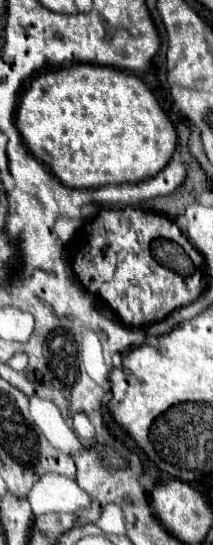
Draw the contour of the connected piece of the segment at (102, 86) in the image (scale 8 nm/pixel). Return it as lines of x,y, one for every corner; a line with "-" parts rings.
76,63
72,67
56,69
56,73
50,71
36,77
28,91
20,97
16,127
28,151
38,161
48,165
62,185
76,189
98,189
104,185
138,183
150,179
168,165
176,149
176,131
142,79
112,67
88,63

